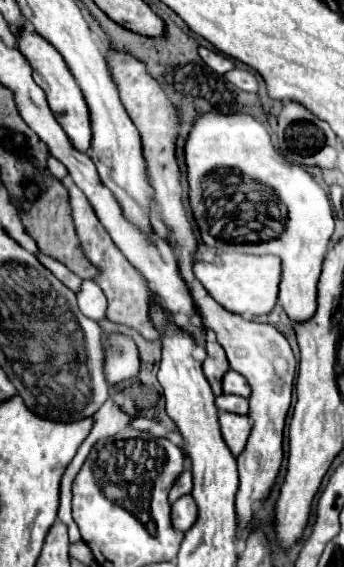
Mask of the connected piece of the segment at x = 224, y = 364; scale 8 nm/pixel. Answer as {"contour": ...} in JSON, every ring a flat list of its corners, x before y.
{"contour":[[208,339,206,351,208,351,208,357,204,361,204,375,206,375,206,379,208,379,210,387,212,387,212,393,222,395,222,377,230,369,226,353,214,339]]}

